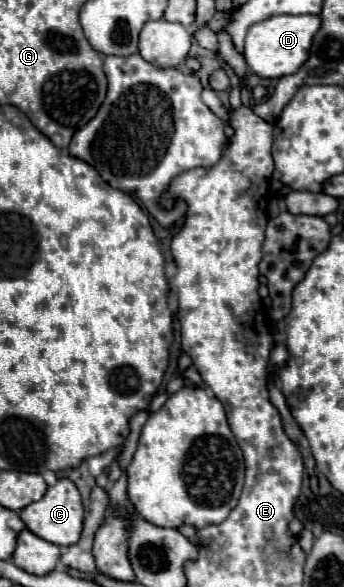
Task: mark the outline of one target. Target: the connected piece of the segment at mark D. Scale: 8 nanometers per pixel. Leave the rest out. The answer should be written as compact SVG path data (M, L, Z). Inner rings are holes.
M273 16L263 22L257 22L249 28L245 38L243 56L247 68L259 78L281 78L299 70L299 66L309 58L309 48L315 32L321 26L319 16Z

